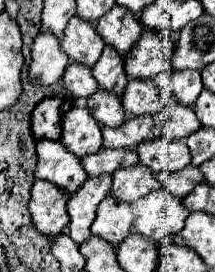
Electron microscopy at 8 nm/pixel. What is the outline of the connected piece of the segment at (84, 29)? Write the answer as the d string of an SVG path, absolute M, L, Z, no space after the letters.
M80 16L70 18L62 38L62 50L68 54L70 62L82 62L86 66L94 66L104 46L106 44L98 36L94 24L84 22Z

